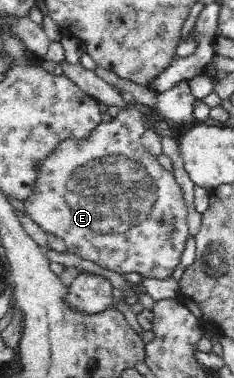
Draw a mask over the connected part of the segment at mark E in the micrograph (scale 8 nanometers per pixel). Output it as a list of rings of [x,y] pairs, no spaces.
[[[138,107],[116,110],[112,120],[100,122],[88,138],[68,138],[62,142],[41,165],[33,196],[23,203],[34,223],[64,240],[67,252],[112,272],[137,272],[147,278],[166,280],[172,278],[190,236],[188,208],[173,172],[164,170],[141,144],[145,130],[142,117]]]

